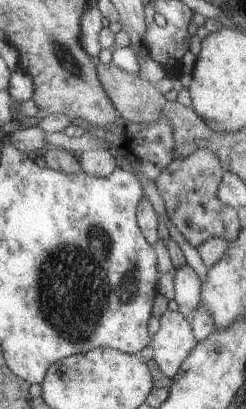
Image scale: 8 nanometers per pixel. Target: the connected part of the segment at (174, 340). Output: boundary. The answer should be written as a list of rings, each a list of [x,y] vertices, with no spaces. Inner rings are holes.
[[[168,310],[159,321],[159,330],[151,342],[153,359],[160,370],[173,379],[198,342],[189,318],[179,311]]]

